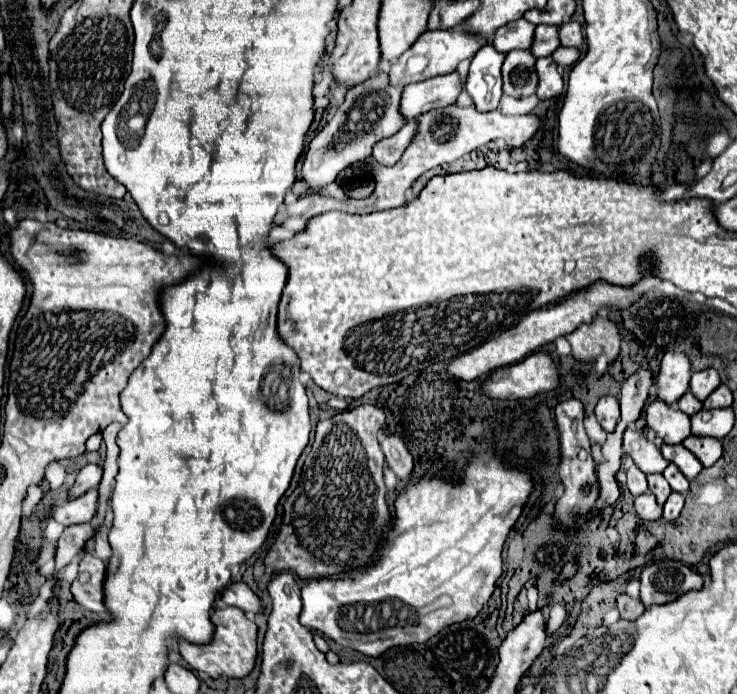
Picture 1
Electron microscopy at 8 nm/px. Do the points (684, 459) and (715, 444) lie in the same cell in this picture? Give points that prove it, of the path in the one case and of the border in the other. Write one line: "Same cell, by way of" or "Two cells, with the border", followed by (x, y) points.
Two cells, with the border (682, 443), (700, 460), (703, 467)

